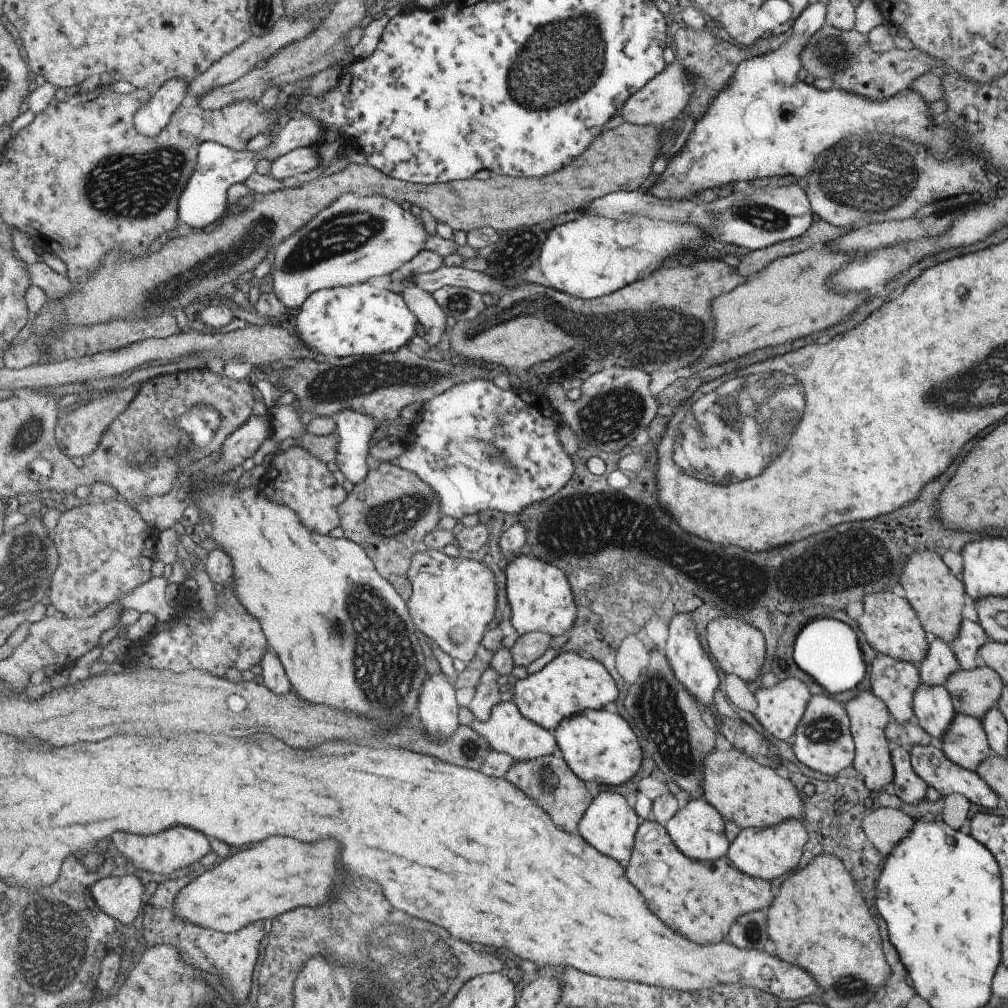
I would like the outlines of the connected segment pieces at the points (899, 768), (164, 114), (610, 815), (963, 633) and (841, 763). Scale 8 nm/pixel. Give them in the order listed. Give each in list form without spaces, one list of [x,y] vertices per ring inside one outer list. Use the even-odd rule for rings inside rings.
[[[891,746],[890,757],[895,796],[910,805],[925,798],[925,789],[928,784],[923,782],[911,768],[909,749]]]
[[[173,79],[152,96],[152,101],[136,114],[136,127],[146,135],[158,135],[188,95],[191,81]]]
[[[605,791],[597,794],[595,800],[589,804],[579,822],[577,833],[595,850],[600,851],[603,855],[613,857],[622,867],[626,867],[634,843],[634,834],[638,826],[639,818],[633,812],[633,808],[627,806],[623,796],[619,796],[617,792]]]
[[[961,619],[958,634],[949,642],[949,647],[962,669],[969,670],[979,664],[977,651],[986,638],[986,632],[979,623]]]
[[[811,694],[793,733],[792,750],[799,762],[827,776],[836,776],[841,769],[851,765],[854,744],[843,704],[825,694]]]

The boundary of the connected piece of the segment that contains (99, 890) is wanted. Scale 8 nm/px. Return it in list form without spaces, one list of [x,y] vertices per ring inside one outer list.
[[[132,873],[109,877],[93,885],[94,897],[99,908],[124,925],[136,925],[142,916],[147,900],[146,884]]]

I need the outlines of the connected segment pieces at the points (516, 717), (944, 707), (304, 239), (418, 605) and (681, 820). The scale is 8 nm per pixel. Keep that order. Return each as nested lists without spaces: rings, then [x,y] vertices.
[[[513,700],[497,703],[483,724],[475,722],[472,727],[489,739],[493,750],[509,753],[517,761],[530,761],[543,755],[559,753],[554,732],[527,718]]]
[[[917,685],[912,696],[912,709],[913,719],[934,744],[940,741],[955,714],[951,697],[943,685]]]
[[[375,192],[369,196],[347,193],[344,194],[344,196],[339,197],[337,201],[332,202],[332,205],[324,208],[316,217],[313,217],[311,221],[293,234],[293,236],[290,236],[286,241],[283,241],[277,246],[277,248],[275,248],[272,257],[270,258],[271,270],[269,271],[272,271],[273,268],[272,284],[267,286],[267,289],[273,292],[273,294],[275,294],[275,296],[277,296],[288,309],[295,308],[299,310],[313,293],[316,293],[321,289],[332,289],[335,287],[346,287],[357,283],[366,283],[369,278],[385,276],[385,274],[393,274],[395,270],[403,268],[407,262],[411,262],[421,251],[425,250],[429,239],[430,235],[429,232],[425,230],[425,226],[423,226],[423,220],[419,219],[419,216],[415,216],[411,210],[403,208],[400,203],[389,198],[387,195]]]
[[[428,548],[413,557],[407,577],[412,584],[412,594],[407,603],[417,630],[424,633],[451,658],[455,660],[458,658],[463,663],[473,660],[497,612],[497,584],[495,584],[493,569],[491,570],[484,561],[479,562],[473,558],[453,558],[443,551]]]
[[[705,799],[689,800],[683,808],[677,809],[664,828],[674,845],[690,859],[711,862],[717,857],[725,855],[729,846],[724,833],[724,820],[721,815]]]

